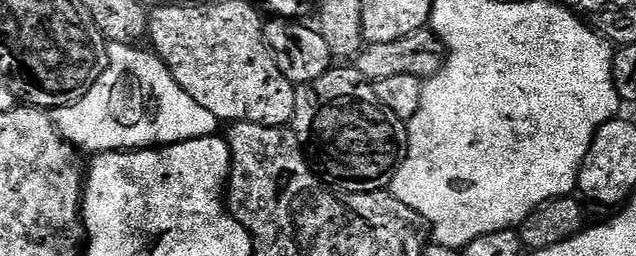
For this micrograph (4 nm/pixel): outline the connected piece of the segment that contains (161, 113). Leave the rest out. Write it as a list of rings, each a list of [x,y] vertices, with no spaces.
[[[108,42],[108,67],[94,88],[77,102],[51,111],[52,123],[77,150],[92,150],[93,155],[105,150],[146,150],[217,133],[217,118],[182,89],[161,58],[140,49],[144,48]]]

